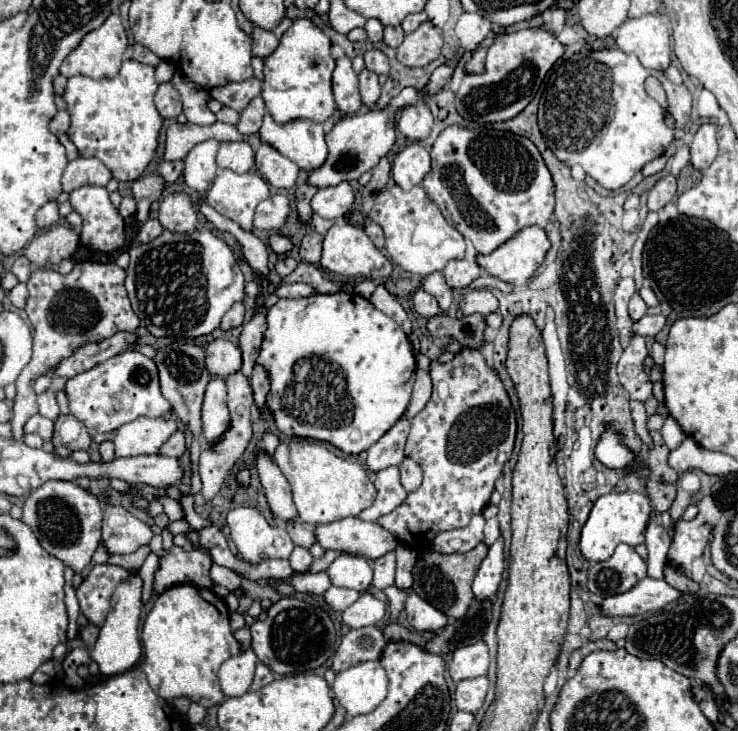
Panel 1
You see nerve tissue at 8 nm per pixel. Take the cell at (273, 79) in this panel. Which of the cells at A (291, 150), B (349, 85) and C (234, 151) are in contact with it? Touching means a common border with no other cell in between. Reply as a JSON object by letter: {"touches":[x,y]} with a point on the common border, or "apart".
{"A":{"touches":[291,120]},"B":{"touches":[331,85]},"C":"apart"}

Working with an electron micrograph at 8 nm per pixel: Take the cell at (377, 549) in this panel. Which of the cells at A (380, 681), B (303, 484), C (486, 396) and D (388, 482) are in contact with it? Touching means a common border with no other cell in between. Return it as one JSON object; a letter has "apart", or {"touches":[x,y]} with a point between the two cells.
{"A":"apart","B":{"touches":[335,520]},"C":{"touches":[388,530]},"D":{"touches":[366,520]}}

